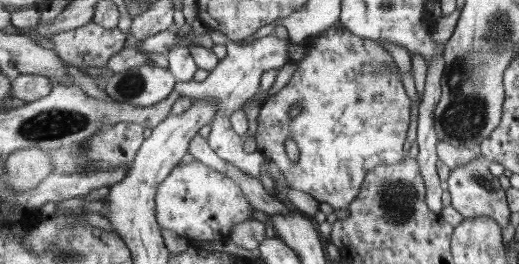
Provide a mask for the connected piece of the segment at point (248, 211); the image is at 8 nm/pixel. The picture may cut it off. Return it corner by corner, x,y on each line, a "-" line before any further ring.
193,160
185,165
180,163
170,174
170,177
161,183
157,193
157,220
161,227
175,231
184,238
197,240
206,246
225,246
233,229
240,223
254,219
256,210
235,179
224,172
206,166
199,160

